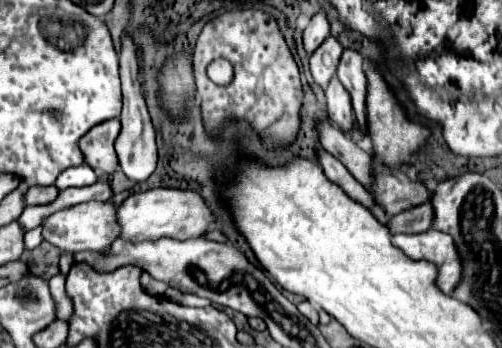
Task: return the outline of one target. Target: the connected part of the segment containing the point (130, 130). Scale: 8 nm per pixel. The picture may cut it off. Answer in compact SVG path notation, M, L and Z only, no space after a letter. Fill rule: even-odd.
M124 30L122 36L122 52L120 52L120 80L122 80L122 96L124 96L124 108L122 108L122 130L116 140L116 152L120 158L122 172L132 182L144 182L156 168L158 152L156 152L156 138L154 138L154 126L146 108L146 100L142 96L140 80L138 80L138 62L136 62L136 42L134 38Z

